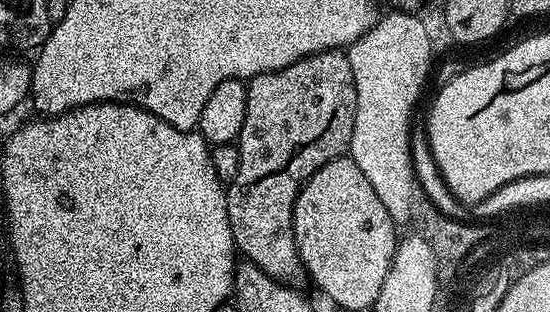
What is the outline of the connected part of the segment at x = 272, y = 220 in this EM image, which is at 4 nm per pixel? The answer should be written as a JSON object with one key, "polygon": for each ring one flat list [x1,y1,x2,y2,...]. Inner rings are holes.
{"polygon":[[345,52,314,53,284,69,258,73,249,78,246,98,248,107,244,127,236,142,240,171,236,171,236,179,229,182,226,189,228,223,232,227,235,246,241,252,243,249,247,258,253,259,278,281,290,283,293,277,304,273,298,245,294,241,294,204,309,177,350,148,356,119,356,79]]}

